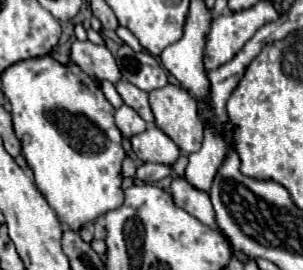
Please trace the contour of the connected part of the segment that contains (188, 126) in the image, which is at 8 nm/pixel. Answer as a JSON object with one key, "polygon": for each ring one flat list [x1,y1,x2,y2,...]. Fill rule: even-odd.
{"polygon":[[164,86,150,92,150,108,156,126,168,134,174,144,192,154,202,146,204,122,198,116,198,104,182,86]]}

